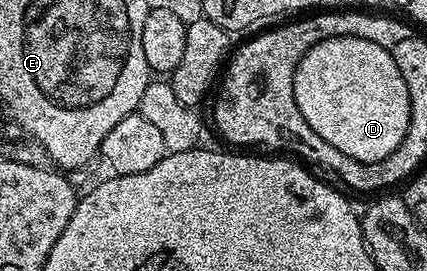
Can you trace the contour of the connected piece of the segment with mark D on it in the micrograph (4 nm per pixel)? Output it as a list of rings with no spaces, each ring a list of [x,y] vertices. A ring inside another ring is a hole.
[[[325,36],[320,42],[313,43],[304,52],[303,59],[300,60],[295,69],[293,96],[297,100],[299,116],[305,120],[305,124],[309,124],[309,128],[313,128],[313,132],[317,132],[317,136],[321,136],[321,140],[325,140],[325,144],[333,144],[333,148],[337,148],[337,152],[341,152],[358,162],[385,160],[399,147],[401,140],[407,138],[407,129],[411,123],[411,101],[409,100],[409,88],[405,84],[405,76],[401,76],[401,68],[397,68],[390,50],[386,50],[381,44],[373,44],[371,40],[361,40],[358,36],[351,36],[351,38]]]

